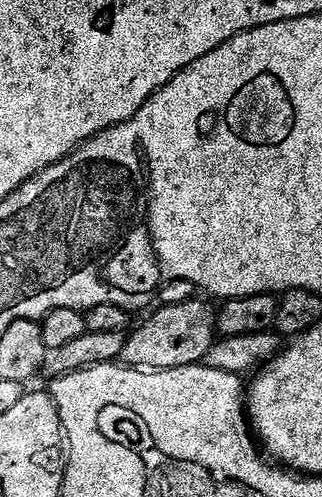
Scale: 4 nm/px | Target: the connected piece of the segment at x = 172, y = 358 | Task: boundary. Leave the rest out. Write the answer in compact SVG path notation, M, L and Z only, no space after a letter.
M176 302L173 306L164 306L153 312L149 322L134 330L125 337L119 361L137 370L169 370L203 363L218 338L216 314L204 302Z

